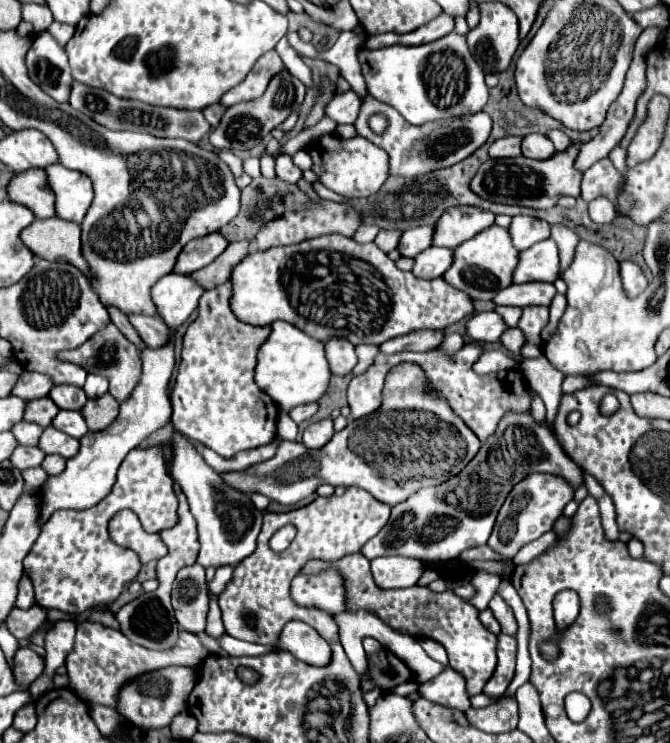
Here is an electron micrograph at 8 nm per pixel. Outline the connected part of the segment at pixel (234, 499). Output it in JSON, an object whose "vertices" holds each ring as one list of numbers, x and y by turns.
{"vertices":[[173,434,171,446,173,446,171,478,183,488,189,500,191,514,197,520,197,526,211,526,199,528,201,550,196,563,201,564,203,568,237,566,245,556,249,556,255,550,255,540,261,530,263,514,251,504,251,498,247,494,241,494,225,486,219,474,201,460,201,456,195,452,195,448,191,448,191,442,185,436]]}

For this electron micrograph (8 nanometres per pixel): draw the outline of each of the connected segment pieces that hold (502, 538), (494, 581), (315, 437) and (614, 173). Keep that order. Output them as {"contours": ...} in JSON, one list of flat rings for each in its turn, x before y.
{"contours":[[[533,472,525,476,525,480,513,486,505,504,501,506,487,546,495,552,503,550,499,552,499,556,503,558,513,558,521,546,525,546,531,540,537,540,543,532,553,528,553,522,561,516,561,510,569,500,573,500,573,488,563,478,557,478,553,474,541,474,541,472]],[[475,572,475,578,471,580,471,584,477,588,477,596,473,596,471,602,473,602,479,610,487,608,489,600,495,596,495,590,497,590,497,586,499,586,499,578,495,578,495,576,487,574,487,572]],[[333,418,311,422,303,432,303,444,307,444,307,448,321,448,331,440,333,432]],[[603,158,595,162,585,174,581,184,581,198,585,202,591,202,599,196,613,202,615,210,619,212,619,194,623,190,623,174,611,164,609,158]]]}

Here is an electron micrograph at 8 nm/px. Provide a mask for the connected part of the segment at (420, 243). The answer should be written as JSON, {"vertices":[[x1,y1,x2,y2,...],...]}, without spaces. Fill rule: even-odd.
{"vertices":[[433,226,411,228,411,230,401,234,397,250,399,250,401,256,413,258,413,256,417,256,419,252,423,252,425,248,431,246,431,236,433,236]]}

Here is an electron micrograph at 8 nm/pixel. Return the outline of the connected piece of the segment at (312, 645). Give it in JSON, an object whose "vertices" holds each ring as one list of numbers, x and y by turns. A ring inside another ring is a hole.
{"vertices":[[289,622,287,624,287,628,283,630,283,636,281,636,281,648,291,650,291,654,295,658,299,658,301,662,307,662,311,666,325,666,331,658,329,644,319,636,319,632,315,632,315,628,311,628,305,622]]}

